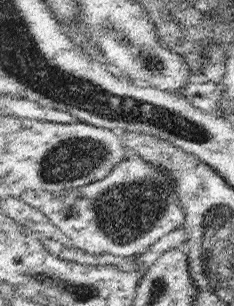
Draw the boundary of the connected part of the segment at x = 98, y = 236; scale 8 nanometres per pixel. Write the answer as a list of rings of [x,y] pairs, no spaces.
[[[128,156],[111,175],[108,175],[107,179],[88,184],[86,187],[76,188],[76,190],[68,192],[66,196],[56,196],[30,189],[19,198],[48,217],[71,239],[73,246],[88,253],[110,253],[127,257],[148,252],[166,235],[185,226],[187,213],[176,188],[178,186],[176,186],[174,176],[160,170],[160,166],[144,160],[142,156]]]

